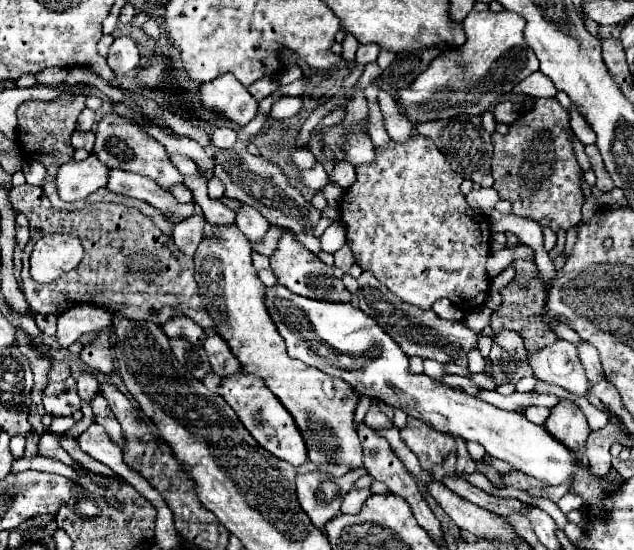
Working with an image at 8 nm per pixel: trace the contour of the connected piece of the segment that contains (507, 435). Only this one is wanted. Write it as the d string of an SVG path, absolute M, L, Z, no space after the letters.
M279 284L267 288L265 298L267 310L283 336L291 358L343 378L359 394L367 394L393 408L403 408L409 416L423 420L439 432L477 442L493 458L499 458L511 468L549 486L569 484L569 494L581 496L583 508L609 496L609 480L605 476L593 476L591 466L583 466L563 442L545 430L545 426L529 422L521 412L501 410L475 396L457 392L425 374L411 374L409 358L399 344L375 322L373 316L365 314L355 304L305 298L291 294L291 290Z

